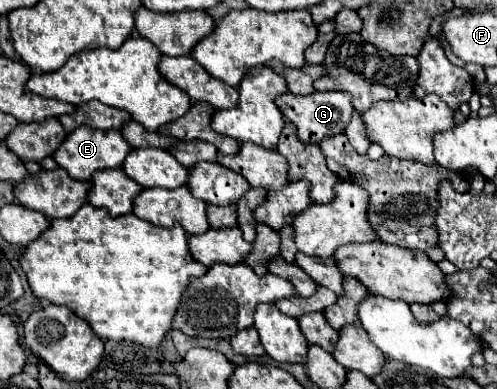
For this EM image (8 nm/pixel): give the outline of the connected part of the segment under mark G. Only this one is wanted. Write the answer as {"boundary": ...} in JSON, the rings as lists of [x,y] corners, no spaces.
{"boundary":[[[316,91],[312,95],[280,95],[276,99],[276,105],[280,107],[282,115],[286,115],[298,129],[298,137],[304,143],[320,143],[324,141],[324,137],[332,137],[336,133],[344,133],[346,125],[350,123],[350,117],[354,113],[352,109],[352,97],[348,97],[348,93],[344,91]]]}

